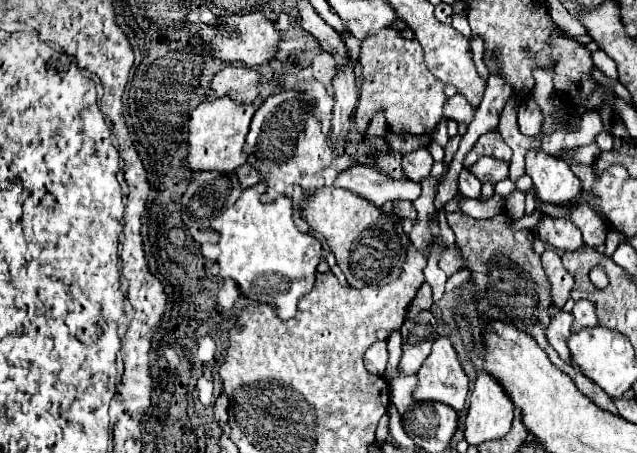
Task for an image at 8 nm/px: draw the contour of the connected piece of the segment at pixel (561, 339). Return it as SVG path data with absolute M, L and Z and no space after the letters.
M557 312L555 316L551 316L551 324L545 330L547 342L555 348L555 352L565 362L571 362L571 354L567 354L567 340L571 336L571 324L573 324L573 316L571 314Z

